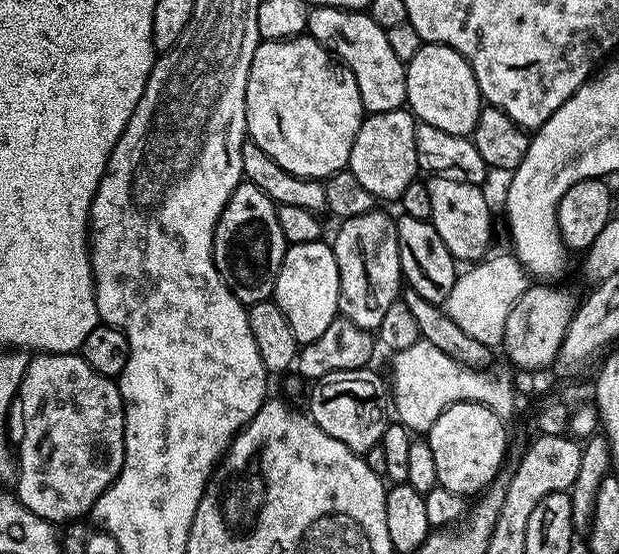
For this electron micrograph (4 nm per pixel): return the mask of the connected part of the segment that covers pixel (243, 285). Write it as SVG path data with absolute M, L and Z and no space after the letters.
M244 180L241 181L238 188L234 188L234 192L222 212L220 222L216 226L216 235L212 245L214 264L218 268L222 280L232 289L233 296L245 304L269 301L274 292L274 284L278 280L278 268L284 259L286 243L282 236L282 228L278 225L276 208L276 203L270 200L270 196L266 196L266 192L262 192L262 188Z

